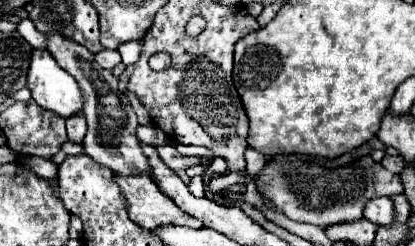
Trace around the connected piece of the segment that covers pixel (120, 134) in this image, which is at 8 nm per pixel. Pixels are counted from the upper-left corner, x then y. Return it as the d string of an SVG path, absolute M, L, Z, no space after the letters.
M50 36L48 38L48 52L54 56L60 68L70 72L82 94L84 94L84 116L88 120L88 132L84 136L84 152L96 160L98 164L110 168L116 174L130 174L130 172L144 172L150 174L148 160L142 154L140 140L136 138L136 114L128 100L124 98L122 102L122 92L118 90L118 78L110 72L104 70L100 64L94 64L92 68L92 52L80 44L74 44L72 40L62 40L62 36Z

